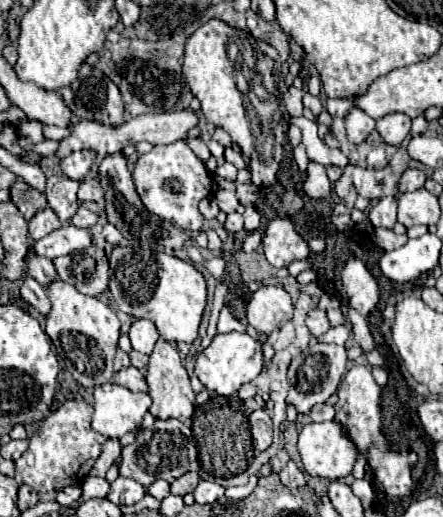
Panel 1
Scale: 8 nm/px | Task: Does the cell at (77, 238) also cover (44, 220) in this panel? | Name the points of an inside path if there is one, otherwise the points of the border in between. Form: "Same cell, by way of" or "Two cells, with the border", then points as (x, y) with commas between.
Two cells, with the border (32, 242), (42, 239), (43, 237), (45, 237), (45, 235), (49, 235), (49, 233), (52, 233), (53, 231), (60, 229), (63, 225)

